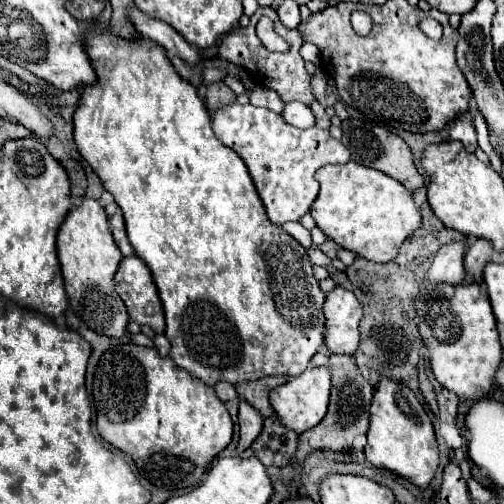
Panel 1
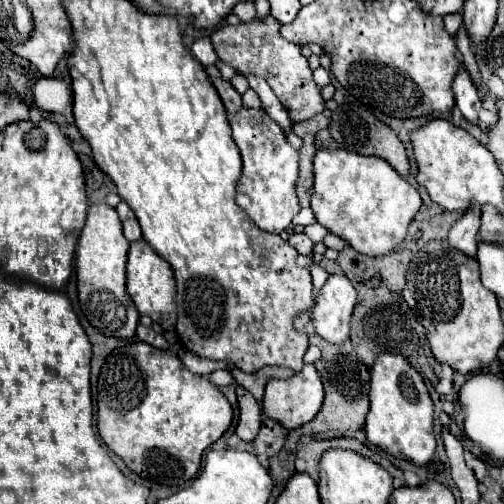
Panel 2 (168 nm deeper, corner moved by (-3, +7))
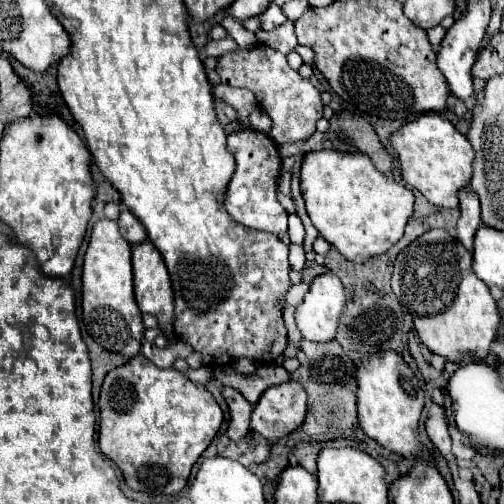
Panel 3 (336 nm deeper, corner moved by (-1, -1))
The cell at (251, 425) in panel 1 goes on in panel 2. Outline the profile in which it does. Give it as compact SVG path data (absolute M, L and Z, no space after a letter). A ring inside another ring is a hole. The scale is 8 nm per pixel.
M240 386L236 388L236 394L238 394L238 406L240 406L240 422L238 422L236 434L242 440L250 442L250 440L254 440L254 436L260 430L262 406L254 400L254 396L250 396L250 392L242 390Z

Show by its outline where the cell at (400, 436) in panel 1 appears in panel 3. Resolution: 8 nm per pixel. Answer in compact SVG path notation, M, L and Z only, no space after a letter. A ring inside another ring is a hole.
M388 350L364 358L356 370L356 382L358 422L364 434L374 438L386 450L396 452L404 458L412 458L420 450L416 430L424 406L424 392L414 372L408 368L400 354Z

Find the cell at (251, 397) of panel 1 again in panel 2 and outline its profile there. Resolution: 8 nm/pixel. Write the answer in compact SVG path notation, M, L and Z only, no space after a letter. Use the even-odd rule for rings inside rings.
M268 366L268 368L262 368L260 372L254 372L254 374L246 374L246 372L238 370L238 368L232 370L234 380L242 388L246 388L258 402L262 402L262 398L264 398L264 386L266 386L266 382L270 378L274 378L274 376L276 378L290 378L292 374L294 372L290 368L280 368L280 366Z

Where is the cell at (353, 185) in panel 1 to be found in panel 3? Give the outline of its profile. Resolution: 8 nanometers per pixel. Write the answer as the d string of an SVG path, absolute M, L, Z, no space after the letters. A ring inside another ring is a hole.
M320 150L320 152L304 154L302 168L300 168L300 190L306 202L310 220L320 232L320 236L328 244L332 244L346 260L352 260L352 262L364 262L392 248L402 238L404 226L412 216L412 206L414 206L412 190L378 172L372 160L368 160L368 156L360 152L342 154L338 150Z

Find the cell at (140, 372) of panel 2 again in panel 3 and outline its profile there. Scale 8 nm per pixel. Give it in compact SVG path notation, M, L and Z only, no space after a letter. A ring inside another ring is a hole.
M142 354L134 356L120 368L114 368L106 374L100 392L100 436L98 444L102 454L106 454L124 474L126 484L132 490L146 494L178 494L190 476L190 468L208 448L216 436L224 416L212 394L192 384L182 372L174 368L158 368L148 362Z

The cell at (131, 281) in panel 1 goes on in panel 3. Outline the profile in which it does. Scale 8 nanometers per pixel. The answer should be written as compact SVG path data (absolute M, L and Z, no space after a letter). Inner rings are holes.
M142 242L132 248L134 294L144 314L174 318L174 294L166 264L152 242Z

